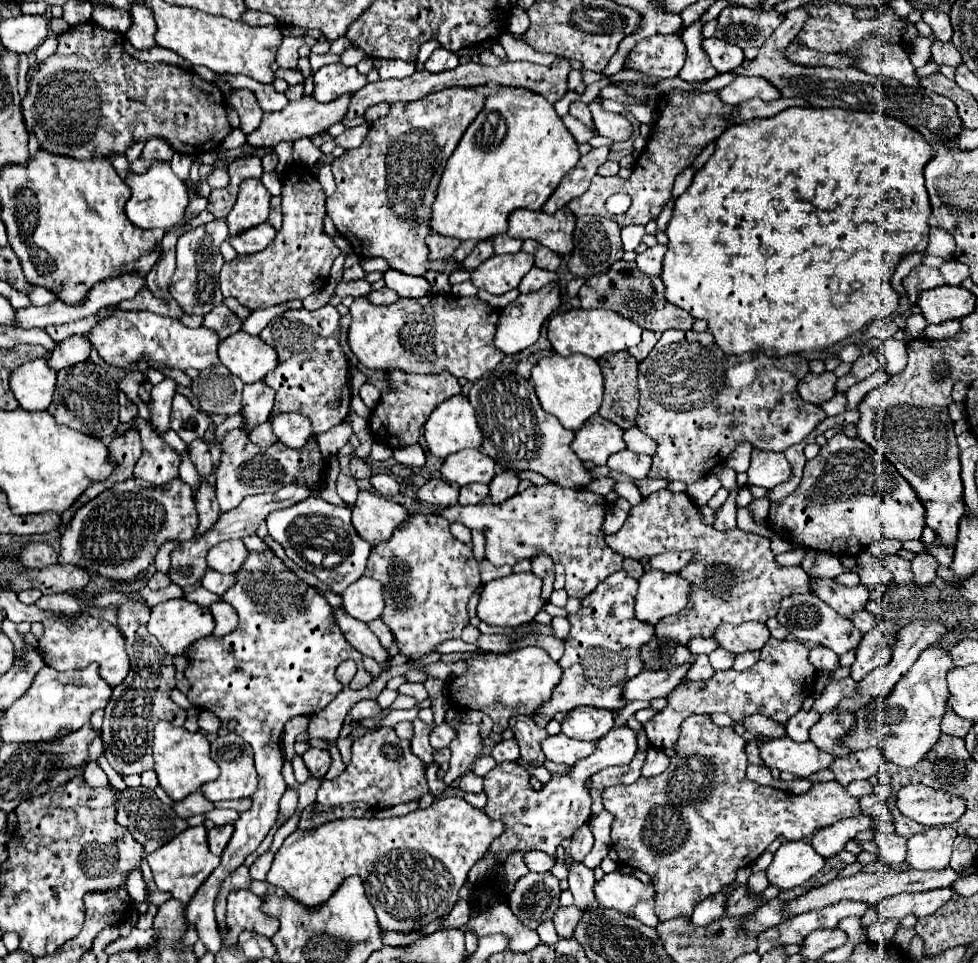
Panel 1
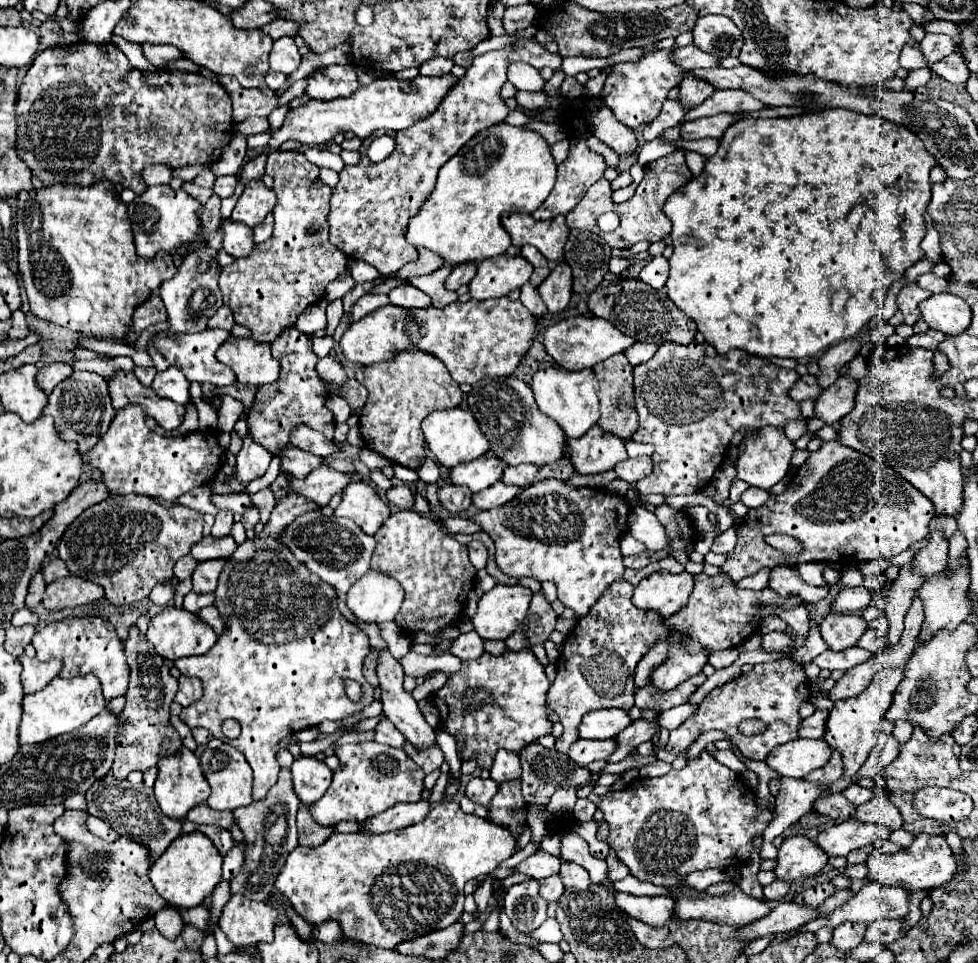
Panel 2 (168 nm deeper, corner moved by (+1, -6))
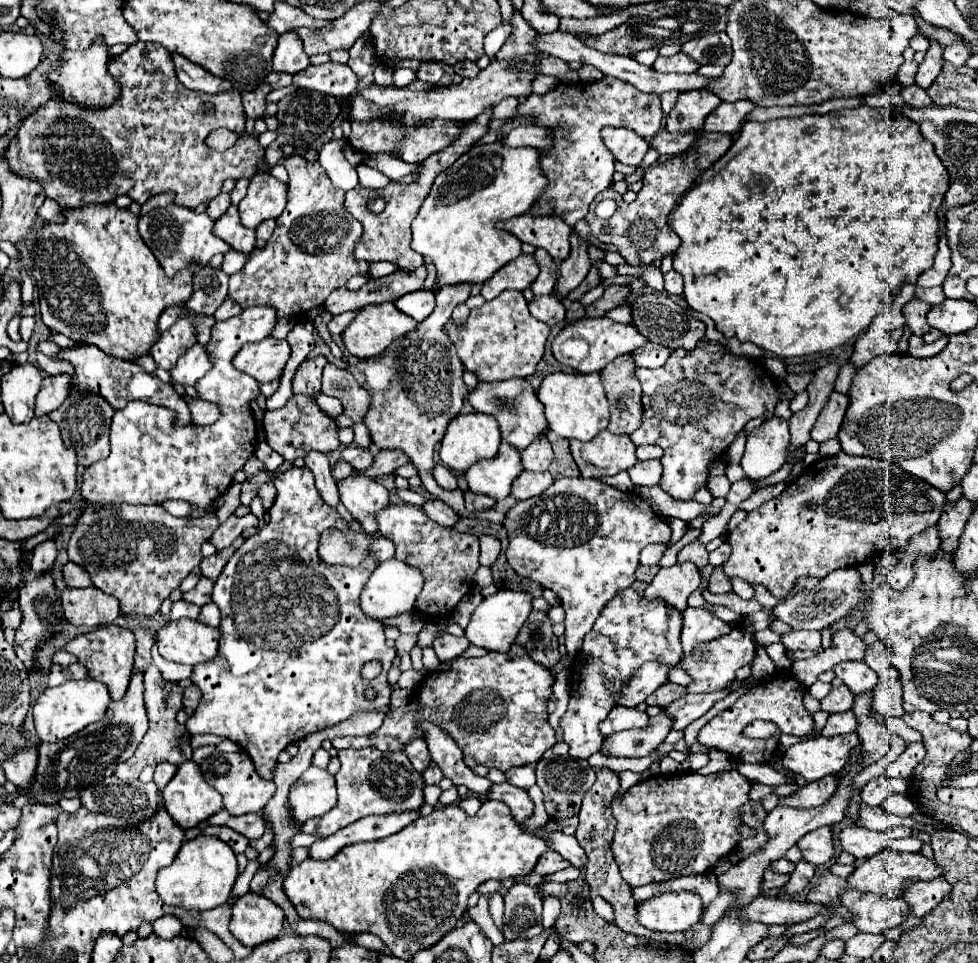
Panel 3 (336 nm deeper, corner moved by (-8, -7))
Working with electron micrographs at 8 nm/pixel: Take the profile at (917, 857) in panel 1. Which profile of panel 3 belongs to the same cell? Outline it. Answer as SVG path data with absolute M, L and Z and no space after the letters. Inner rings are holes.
M891 849L881 851L879 855L867 859L863 865L859 865L851 877L847 879L847 889L855 887L859 891L871 891L875 895L887 895L887 897L899 897L899 891L905 889L911 881L931 881L943 875L943 867L935 863L935 859L927 859L921 853L897 853Z

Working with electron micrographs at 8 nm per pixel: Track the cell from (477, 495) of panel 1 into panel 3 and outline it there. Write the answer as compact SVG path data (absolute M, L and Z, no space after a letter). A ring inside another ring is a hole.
M523 471L519 475L519 479L515 479L513 487L511 487L511 495L517 501L541 495L549 485L553 483L553 477L549 475L549 471L545 473L531 473L531 471Z

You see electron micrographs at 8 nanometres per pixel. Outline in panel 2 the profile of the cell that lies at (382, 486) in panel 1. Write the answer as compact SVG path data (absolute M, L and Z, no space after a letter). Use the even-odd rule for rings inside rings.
M400 484L400 486L390 488L386 492L386 496L398 508L402 508L402 510L414 510L414 492L406 484Z

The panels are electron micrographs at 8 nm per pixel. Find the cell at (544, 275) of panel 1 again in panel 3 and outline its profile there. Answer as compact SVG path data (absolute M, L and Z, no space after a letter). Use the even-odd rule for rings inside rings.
M537 295L529 303L529 311L533 313L533 317L537 317L539 321L543 321L551 327L565 319L565 307L555 295Z

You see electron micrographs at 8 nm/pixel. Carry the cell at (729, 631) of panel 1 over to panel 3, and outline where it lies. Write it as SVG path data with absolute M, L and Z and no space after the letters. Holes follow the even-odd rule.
M789 631L781 635L781 643L785 649L817 649L821 645L821 633L819 631Z

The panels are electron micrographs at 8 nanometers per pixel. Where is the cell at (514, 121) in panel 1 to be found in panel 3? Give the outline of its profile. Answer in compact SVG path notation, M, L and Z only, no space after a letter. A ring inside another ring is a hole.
M503 141L473 147L461 155L449 169L437 175L429 197L423 201L413 219L411 247L423 257L429 257L437 267L439 287L455 283L483 283L505 263L521 253L522 242L511 233L497 227L497 221L527 213L539 195L547 189L547 175L539 167L539 149L535 147L507 147Z

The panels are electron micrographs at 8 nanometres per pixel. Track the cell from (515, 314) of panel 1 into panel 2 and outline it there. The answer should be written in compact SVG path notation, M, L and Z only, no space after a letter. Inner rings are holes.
M566 262L558 264L538 288L540 288L540 296L542 296L544 304L548 306L550 314L564 310L570 302L570 296L572 296L572 270L570 270L570 266Z

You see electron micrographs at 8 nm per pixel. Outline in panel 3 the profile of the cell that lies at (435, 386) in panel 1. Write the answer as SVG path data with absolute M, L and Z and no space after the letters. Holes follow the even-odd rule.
M463 283L463 287L437 289L435 311L425 321L421 321L415 331L391 343L391 347L387 347L387 351L373 361L373 365L379 365L379 367L391 367L391 377L385 387L373 387L371 383L367 383L365 373L361 369L361 361L359 365L347 367L347 369L353 373L357 383L361 383L361 387L371 391L371 405L365 415L365 425L371 433L373 443L381 449L399 449L399 451L403 449L409 461L417 467L425 491L441 499L443 503L447 503L457 515L501 523L505 517L503 513L497 513L495 509L491 509L491 511L473 515L465 509L463 495L459 491L443 491L431 477L431 471L437 465L433 461L435 445L443 439L447 423L459 415L463 407L463 399L469 393L467 385L463 383L463 363L455 353L455 345L443 333L443 325L451 319L453 307L469 299L471 287L473 287L471 283Z

